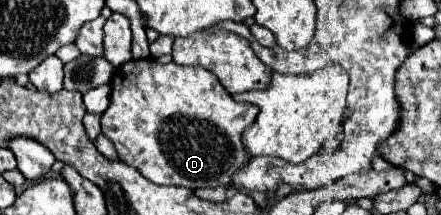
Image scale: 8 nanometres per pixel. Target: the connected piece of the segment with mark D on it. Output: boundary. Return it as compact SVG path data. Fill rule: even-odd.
M131 59L115 69L111 103L101 117L101 129L113 141L119 159L137 167L153 183L189 189L227 187L239 165L249 161L241 135L257 115L257 105L235 103L219 79L203 67Z

